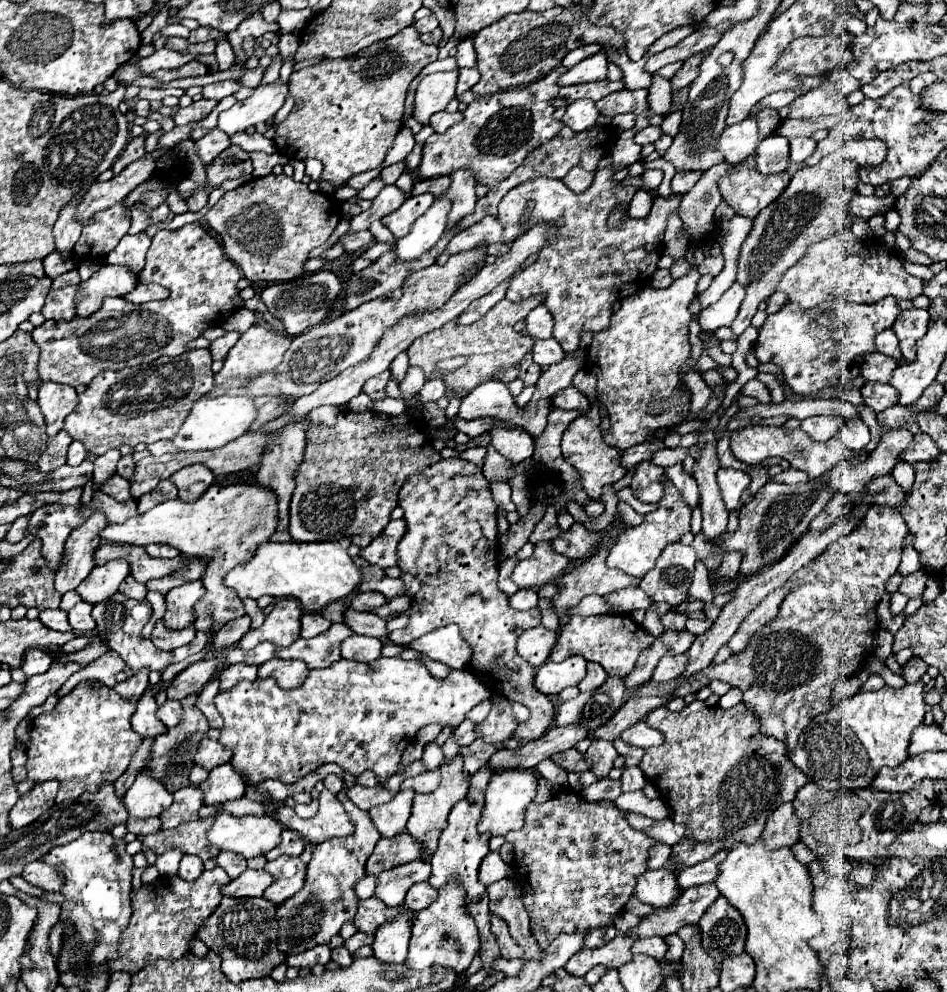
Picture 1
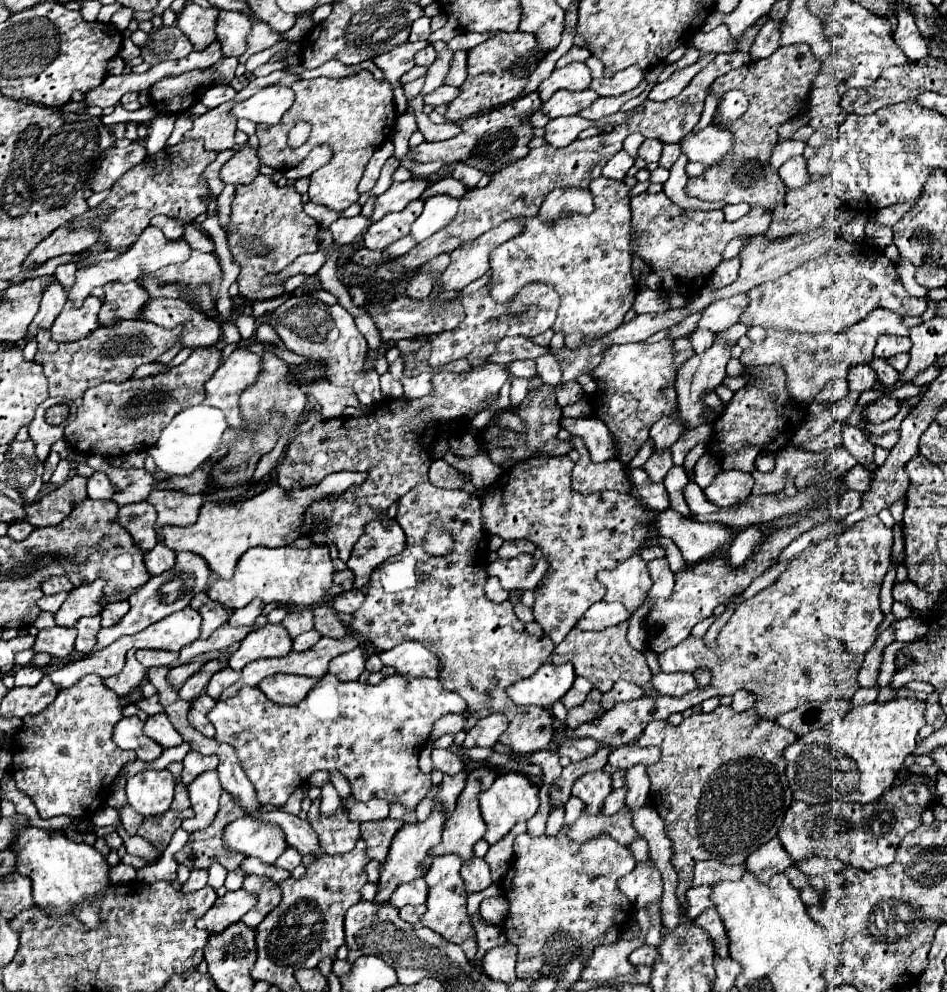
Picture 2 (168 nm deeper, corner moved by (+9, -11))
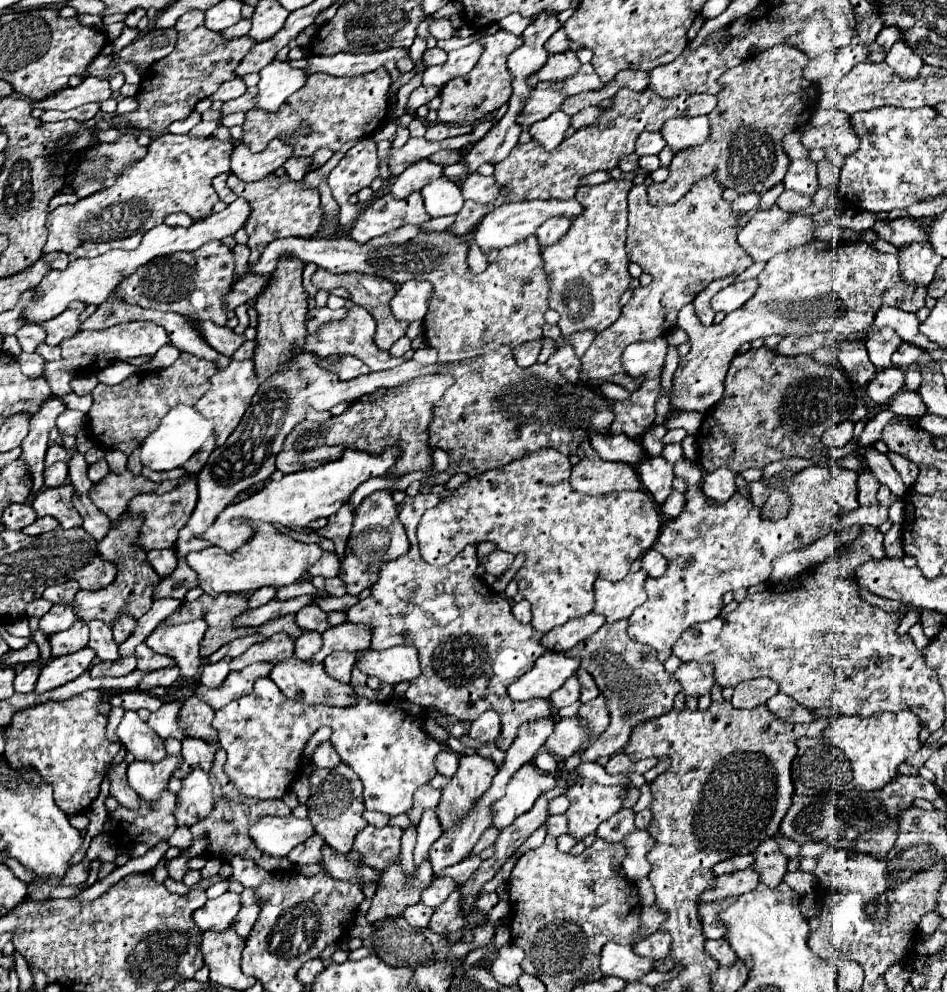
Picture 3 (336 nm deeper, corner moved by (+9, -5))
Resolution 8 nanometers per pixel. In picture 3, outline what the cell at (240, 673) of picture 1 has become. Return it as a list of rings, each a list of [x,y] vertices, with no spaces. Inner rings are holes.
[[[224,657],[222,661],[218,661],[214,665],[206,665],[204,671],[202,671],[200,681],[202,681],[202,685],[214,689],[214,687],[220,687],[222,685],[222,681],[226,679],[228,673],[230,673],[230,659]]]

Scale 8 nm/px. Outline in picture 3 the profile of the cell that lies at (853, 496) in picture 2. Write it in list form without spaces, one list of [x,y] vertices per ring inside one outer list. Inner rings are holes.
[[[864,471],[858,477],[858,503],[860,505],[878,505],[878,501],[876,501],[878,487],[880,487],[878,479],[870,471]]]

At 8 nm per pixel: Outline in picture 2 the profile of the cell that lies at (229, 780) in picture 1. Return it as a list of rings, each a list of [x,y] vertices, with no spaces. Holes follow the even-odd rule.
[[[206,771],[206,773],[198,775],[188,785],[188,791],[190,791],[194,817],[184,819],[182,829],[188,833],[194,833],[194,831],[206,829],[218,813],[218,803],[220,803],[220,795],[222,795],[222,785],[218,781],[218,773]]]

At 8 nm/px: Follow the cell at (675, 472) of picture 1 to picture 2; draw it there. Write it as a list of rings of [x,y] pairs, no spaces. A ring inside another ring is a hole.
[[[666,449],[666,451],[654,451],[652,457],[646,461],[644,469],[646,469],[646,473],[648,473],[648,477],[650,477],[652,481],[660,483],[660,481],[664,481],[666,473],[668,473],[668,469],[670,469],[672,465],[674,465],[674,463],[672,463],[672,455],[670,455],[670,451]]]

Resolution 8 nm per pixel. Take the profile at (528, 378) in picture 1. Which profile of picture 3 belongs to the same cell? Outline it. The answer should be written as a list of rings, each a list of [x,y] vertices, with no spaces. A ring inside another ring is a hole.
[[[530,341],[530,343],[518,345],[518,347],[514,347],[514,359],[520,367],[532,367],[536,363],[540,349],[542,349],[540,341]]]

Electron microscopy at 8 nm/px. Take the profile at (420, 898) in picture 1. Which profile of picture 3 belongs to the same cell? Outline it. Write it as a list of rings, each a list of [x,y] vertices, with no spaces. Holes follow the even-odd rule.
[[[416,903],[416,905],[410,905],[410,907],[404,909],[404,917],[406,917],[406,921],[408,921],[412,927],[426,927],[432,911],[434,911],[432,907],[422,905],[422,903]]]

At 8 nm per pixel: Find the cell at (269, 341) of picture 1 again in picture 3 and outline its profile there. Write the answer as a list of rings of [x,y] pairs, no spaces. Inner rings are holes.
[[[230,359],[228,367],[224,367],[214,377],[210,377],[210,389],[206,391],[206,395],[202,399],[198,399],[196,407],[202,411],[204,417],[210,417],[210,419],[216,421],[218,445],[222,445],[228,439],[228,435],[236,429],[236,425],[240,423],[244,411],[248,409],[250,399],[256,393],[256,389],[258,389],[258,379],[254,377],[254,363],[252,363],[252,359],[246,359],[246,361]]]

